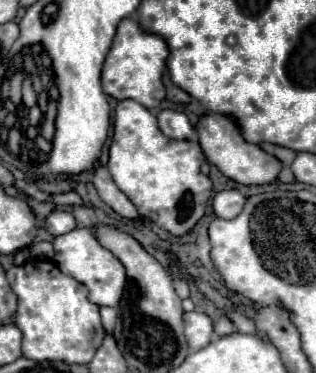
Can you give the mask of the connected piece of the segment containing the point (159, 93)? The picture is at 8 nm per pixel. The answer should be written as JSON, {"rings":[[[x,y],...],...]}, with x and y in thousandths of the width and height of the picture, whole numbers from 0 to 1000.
{"rings":[[[399,48],[373,64],[373,86],[361,102],[361,118],[335,150],[329,182],[323,182],[323,236],[342,257],[367,268],[430,268],[437,279],[462,284],[468,295],[500,290],[506,273],[525,257],[519,225],[513,225],[513,193],[525,182],[525,155],[538,134],[500,91],[456,86],[424,48]]]}

